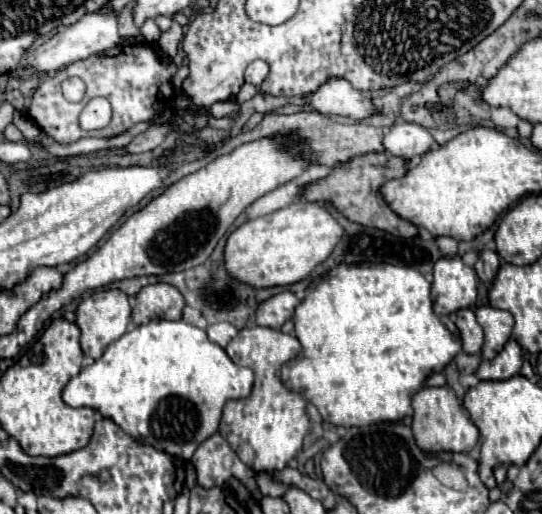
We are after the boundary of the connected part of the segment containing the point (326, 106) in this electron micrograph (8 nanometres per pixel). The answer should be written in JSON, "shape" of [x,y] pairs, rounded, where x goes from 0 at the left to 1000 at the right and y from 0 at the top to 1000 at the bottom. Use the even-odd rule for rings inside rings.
{"shape":[[[607,150],[589,173],[563,185],[563,200],[592,224],[670,232],[688,220],[685,193],[633,150]]]}

